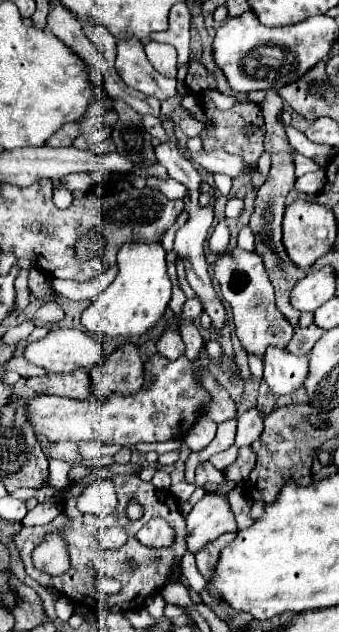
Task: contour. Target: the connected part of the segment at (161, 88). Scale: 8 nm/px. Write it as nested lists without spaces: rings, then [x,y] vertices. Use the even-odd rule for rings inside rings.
[[[118,40],[116,48],[116,70],[130,88],[152,96],[160,102],[178,96],[176,78],[166,78],[152,68],[140,40]]]

